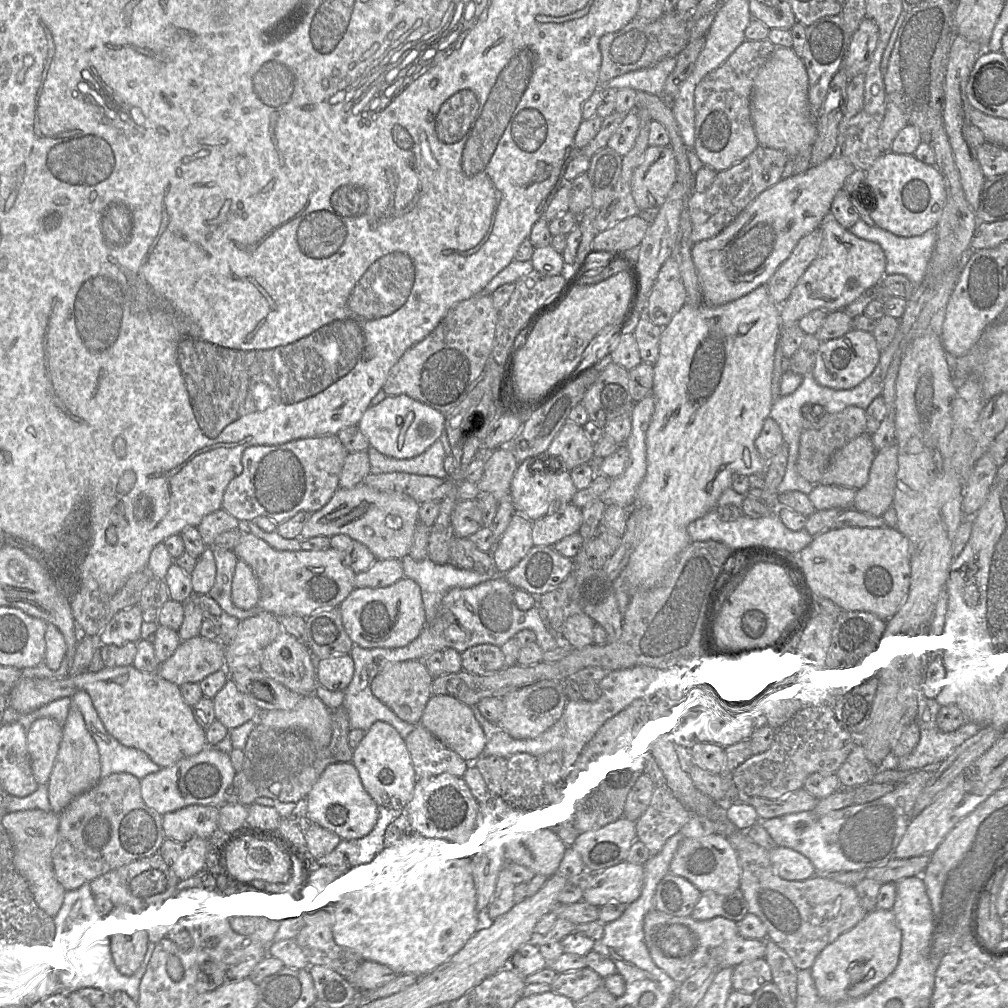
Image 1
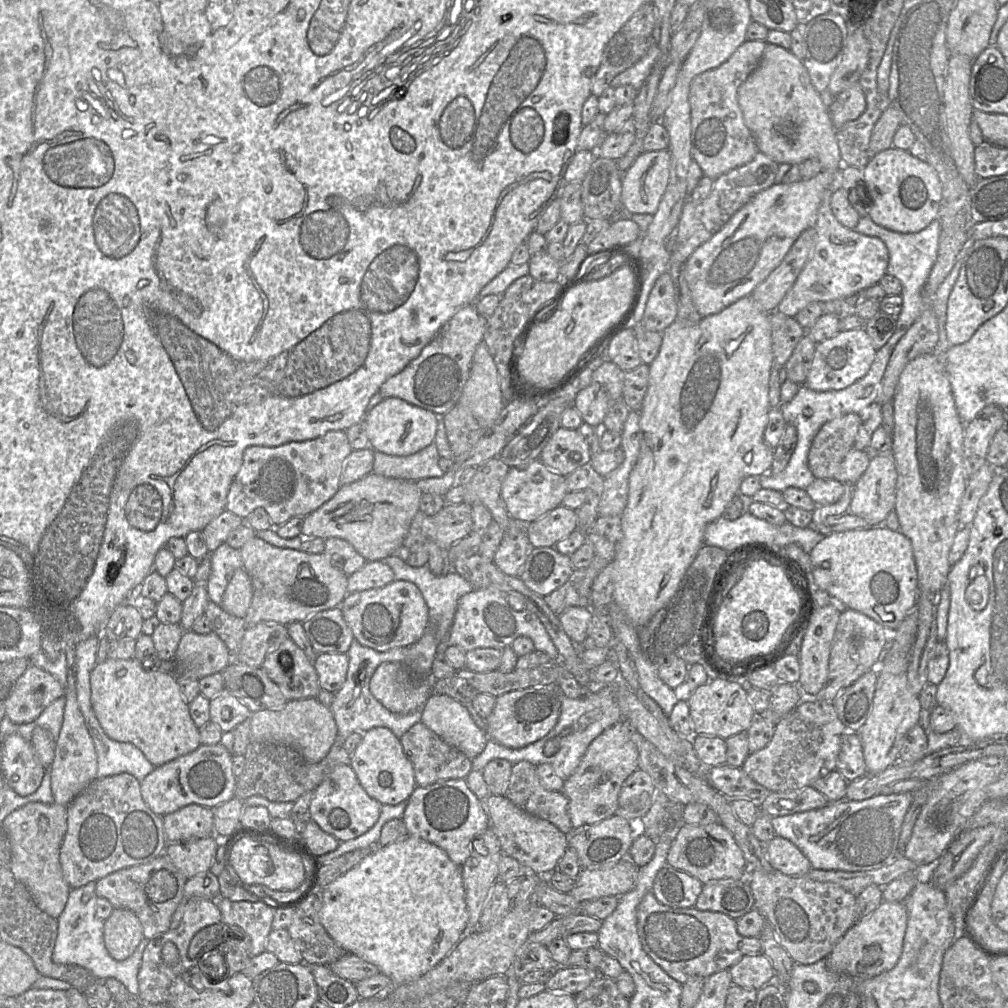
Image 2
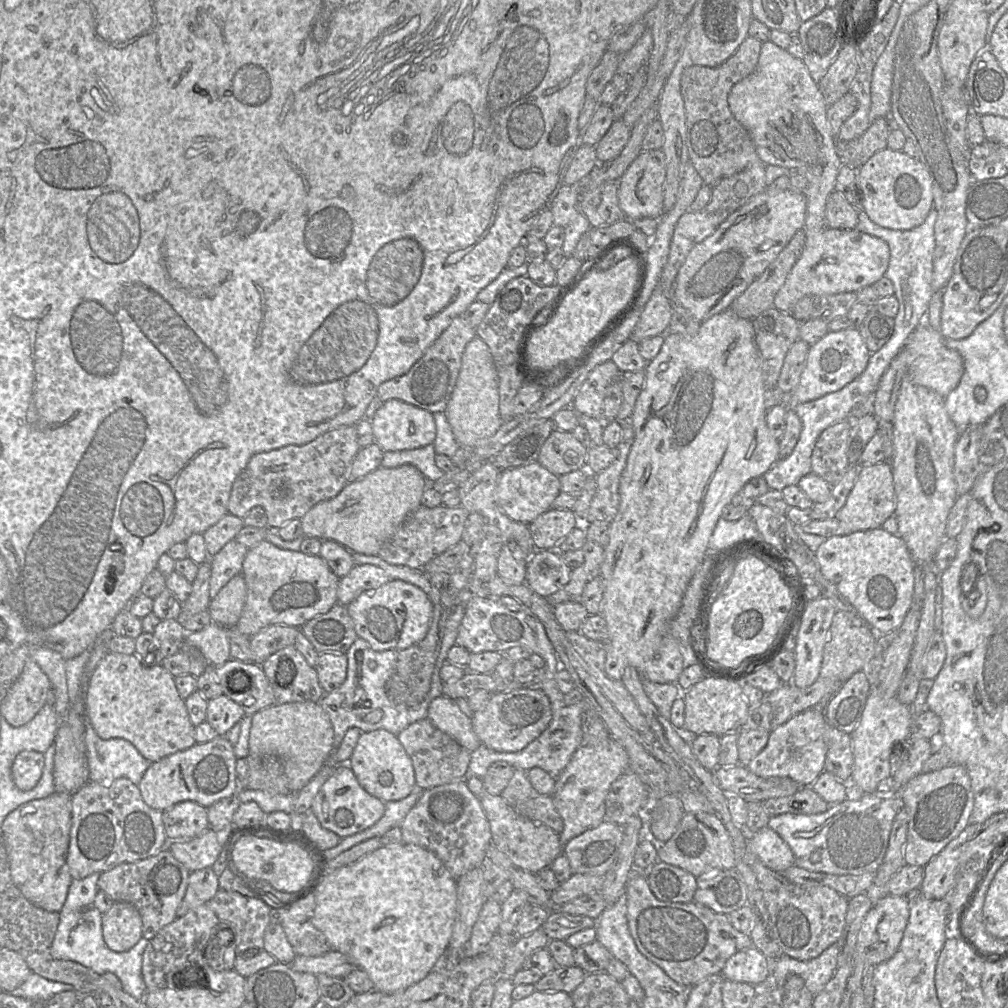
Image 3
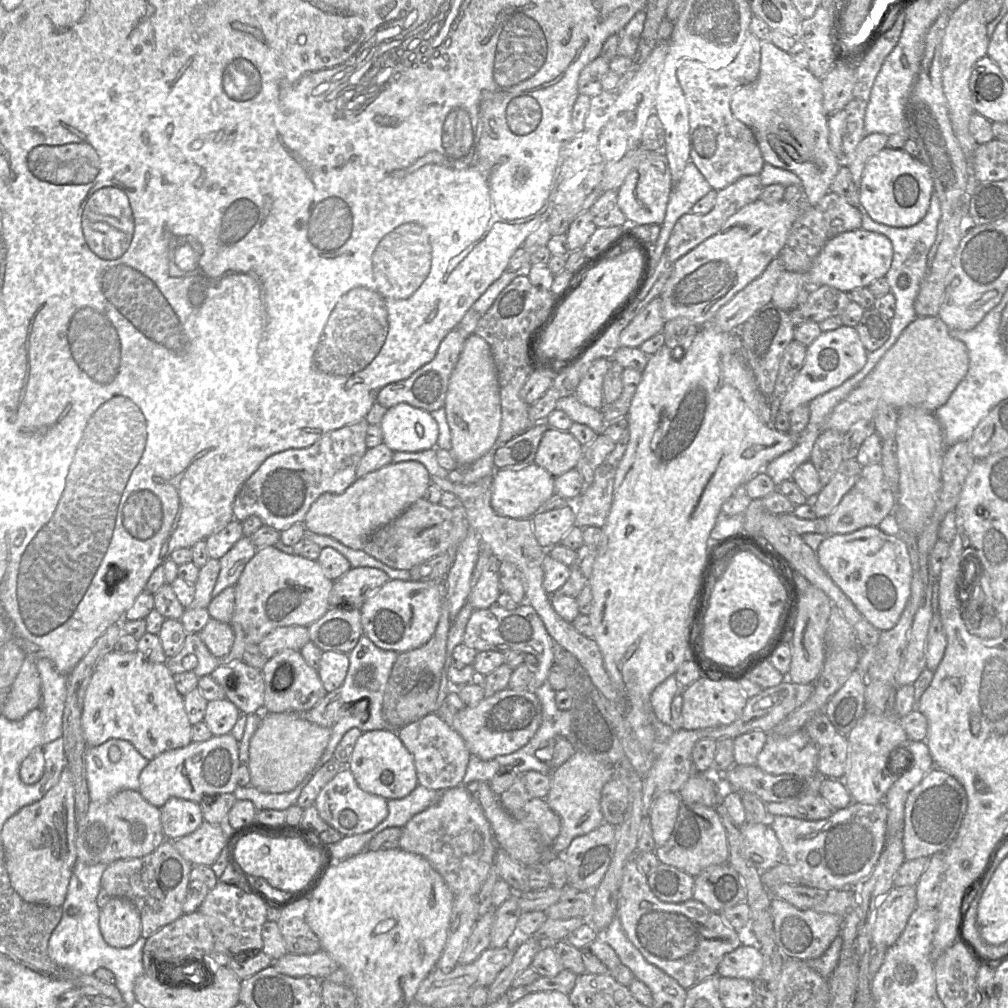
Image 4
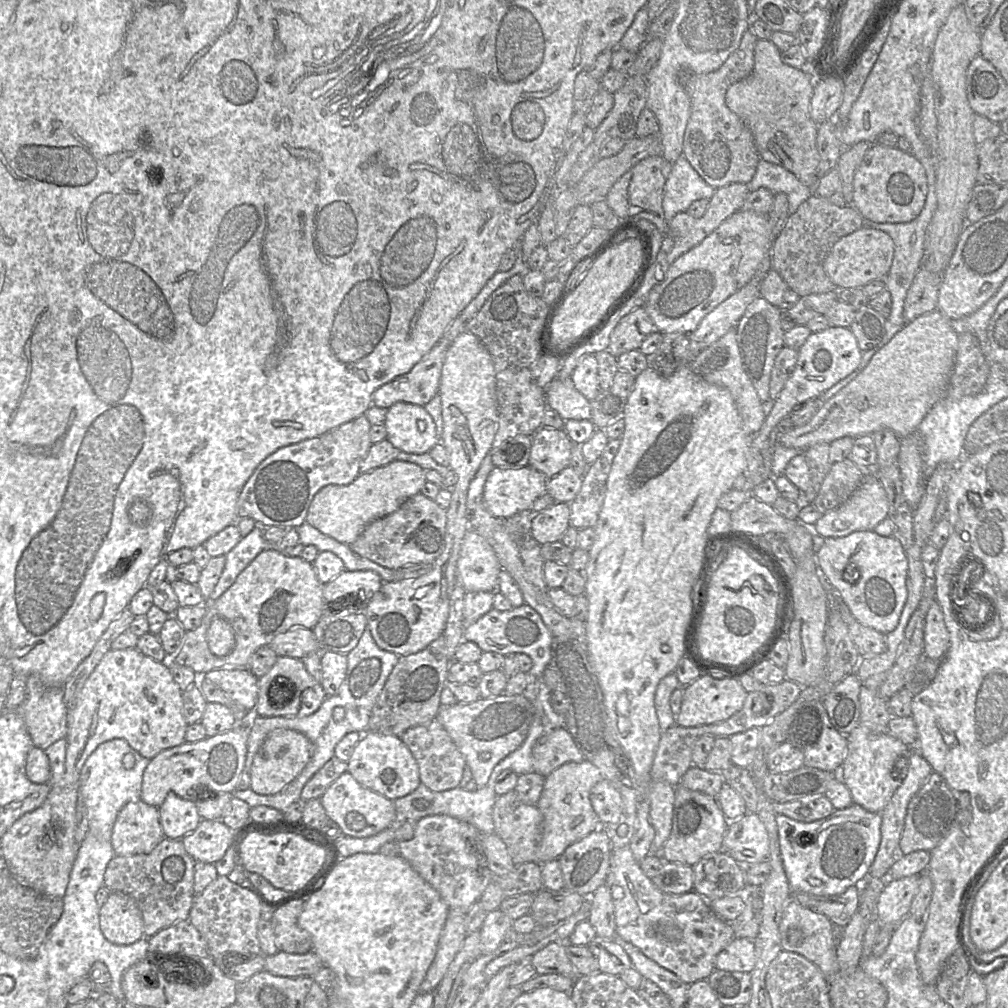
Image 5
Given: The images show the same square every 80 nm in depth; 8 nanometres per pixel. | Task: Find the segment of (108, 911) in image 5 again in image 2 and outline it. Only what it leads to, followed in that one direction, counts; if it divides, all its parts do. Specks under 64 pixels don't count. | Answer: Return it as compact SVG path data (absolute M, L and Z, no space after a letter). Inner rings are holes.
M114 908L104 921L105 946L116 961L129 958L143 938L142 924L131 910Z

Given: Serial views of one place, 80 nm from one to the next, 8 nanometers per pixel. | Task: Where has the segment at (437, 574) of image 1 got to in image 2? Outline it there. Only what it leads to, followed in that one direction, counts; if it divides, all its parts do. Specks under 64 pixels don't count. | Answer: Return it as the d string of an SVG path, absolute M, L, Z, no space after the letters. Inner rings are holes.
M389 556L378 561L385 562L392 569L395 580L409 581L419 588L428 606L429 630L433 630L433 636L437 640L437 652L441 651L441 649L444 652L445 648L448 647L448 634L453 623L458 600L474 590L474 587L455 571L443 576L437 576L429 570L427 565L412 567L396 556Z

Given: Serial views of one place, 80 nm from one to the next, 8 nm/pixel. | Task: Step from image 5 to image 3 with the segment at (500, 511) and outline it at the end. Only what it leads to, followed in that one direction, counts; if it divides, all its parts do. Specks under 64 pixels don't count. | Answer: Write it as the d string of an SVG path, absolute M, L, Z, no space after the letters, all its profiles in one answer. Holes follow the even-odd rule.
M537 462L501 470L494 491L494 498L499 508L508 517L526 524L551 509L552 503L561 492L559 477Z

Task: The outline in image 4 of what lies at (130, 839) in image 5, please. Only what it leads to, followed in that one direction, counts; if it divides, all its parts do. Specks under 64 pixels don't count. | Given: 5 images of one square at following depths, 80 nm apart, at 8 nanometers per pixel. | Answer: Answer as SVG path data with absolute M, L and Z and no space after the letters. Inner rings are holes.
M122 790L105 803L90 801L84 818L77 823L77 862L110 864L119 859L144 857L166 840L160 808L147 802L139 790Z

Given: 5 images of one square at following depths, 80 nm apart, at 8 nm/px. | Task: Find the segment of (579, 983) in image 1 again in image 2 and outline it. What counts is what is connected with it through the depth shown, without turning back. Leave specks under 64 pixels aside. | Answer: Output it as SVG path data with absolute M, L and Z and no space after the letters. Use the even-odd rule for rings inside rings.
M556 967L552 976L545 982L546 991L567 993L575 996L599 975L598 971L582 967Z

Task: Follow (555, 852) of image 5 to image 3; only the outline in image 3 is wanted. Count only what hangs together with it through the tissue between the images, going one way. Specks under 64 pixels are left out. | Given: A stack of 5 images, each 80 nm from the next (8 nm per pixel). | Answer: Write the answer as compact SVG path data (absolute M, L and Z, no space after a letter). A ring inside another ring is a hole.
M613 739L601 743L588 743L580 746L572 755L567 766L556 777L555 788L552 794L554 806L560 814L564 828L559 833L560 842L566 845L569 840L586 830L598 826L605 820L605 798L611 784L629 770L629 758L622 746Z

